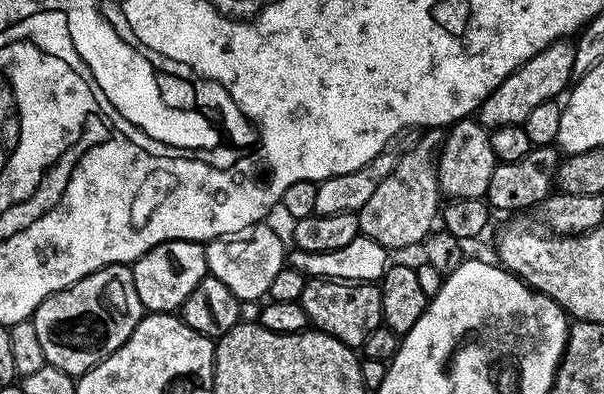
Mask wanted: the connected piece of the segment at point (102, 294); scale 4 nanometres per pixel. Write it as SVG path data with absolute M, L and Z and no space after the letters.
M107 265L105 269L94 271L78 283L50 295L30 319L34 323L34 332L38 335L45 362L78 378L93 369L99 361L105 361L111 353L118 351L145 313L144 304L138 299L138 291L134 288L131 268L128 265Z

